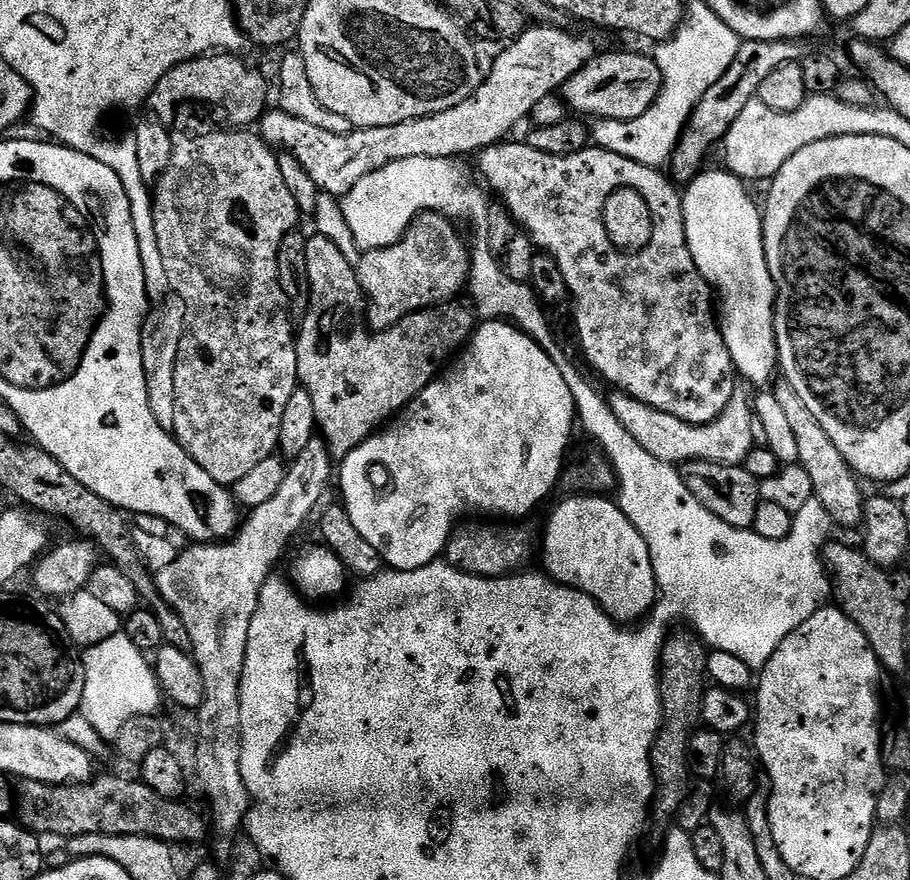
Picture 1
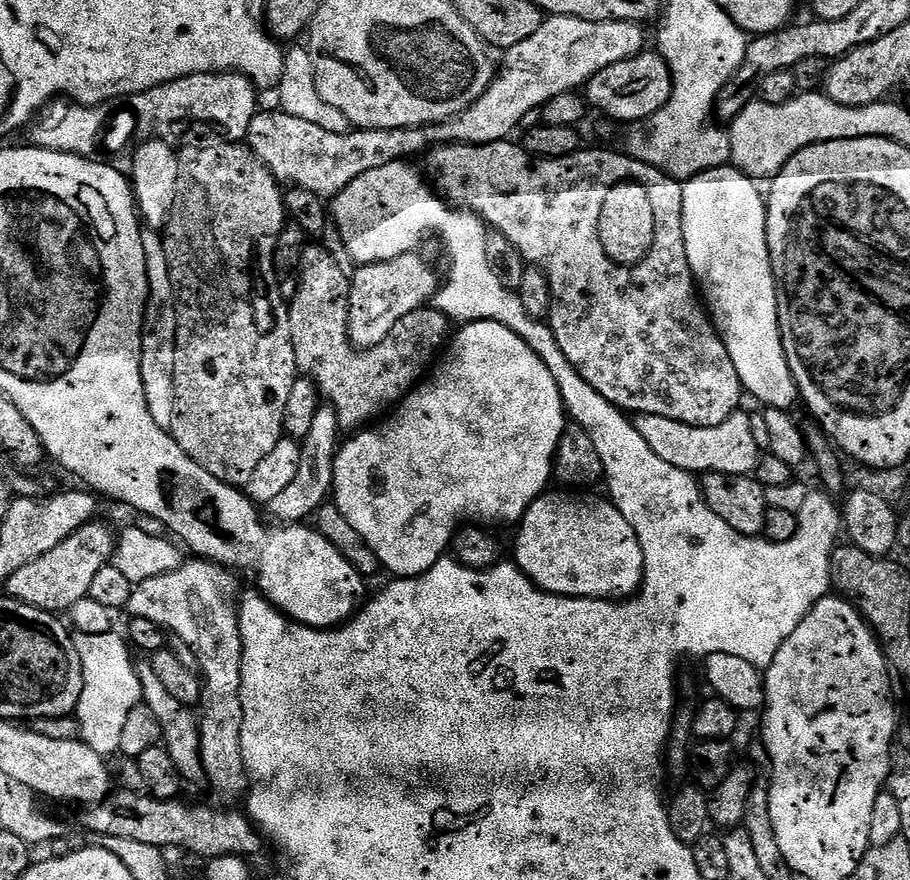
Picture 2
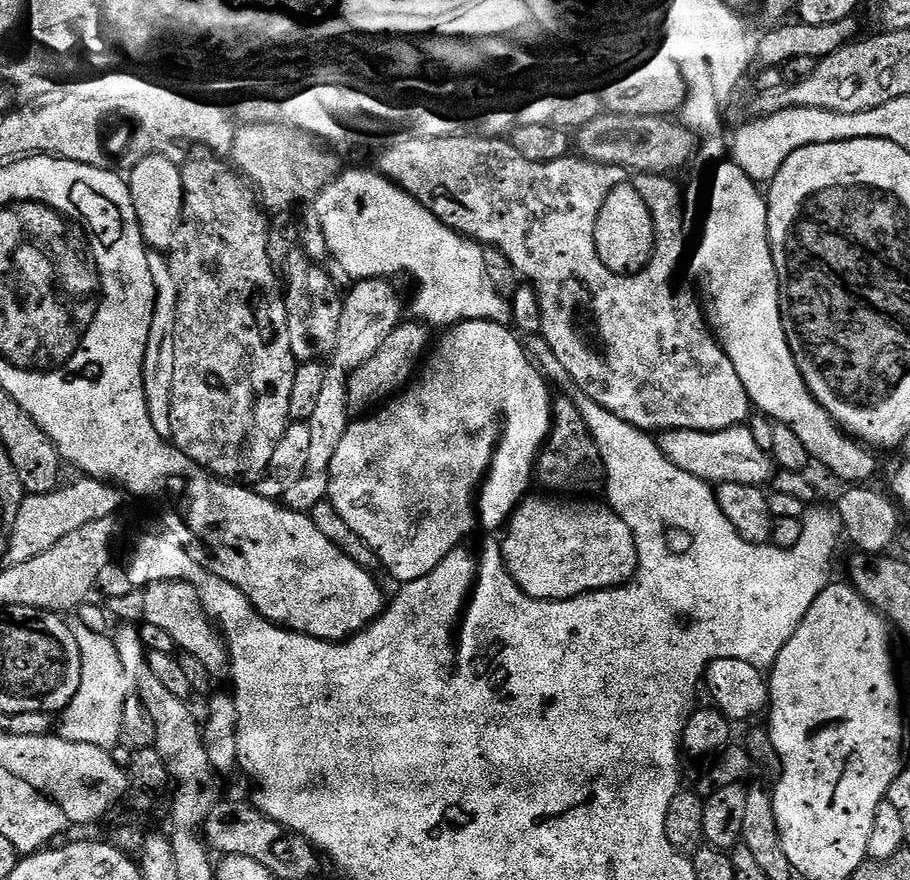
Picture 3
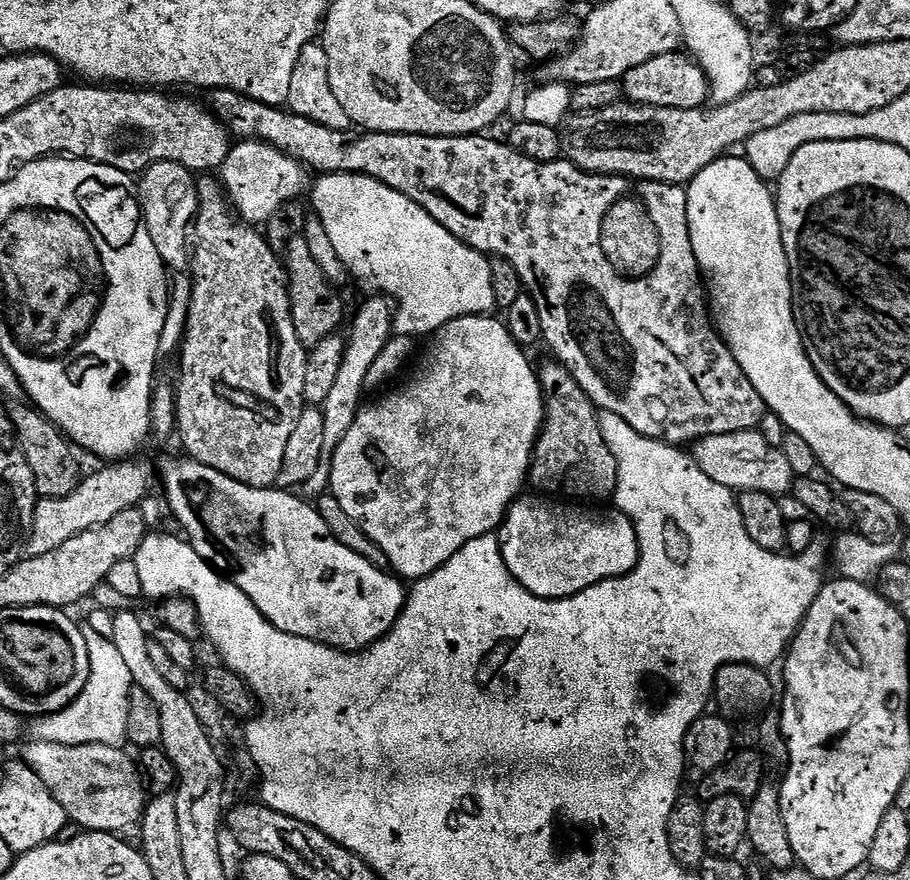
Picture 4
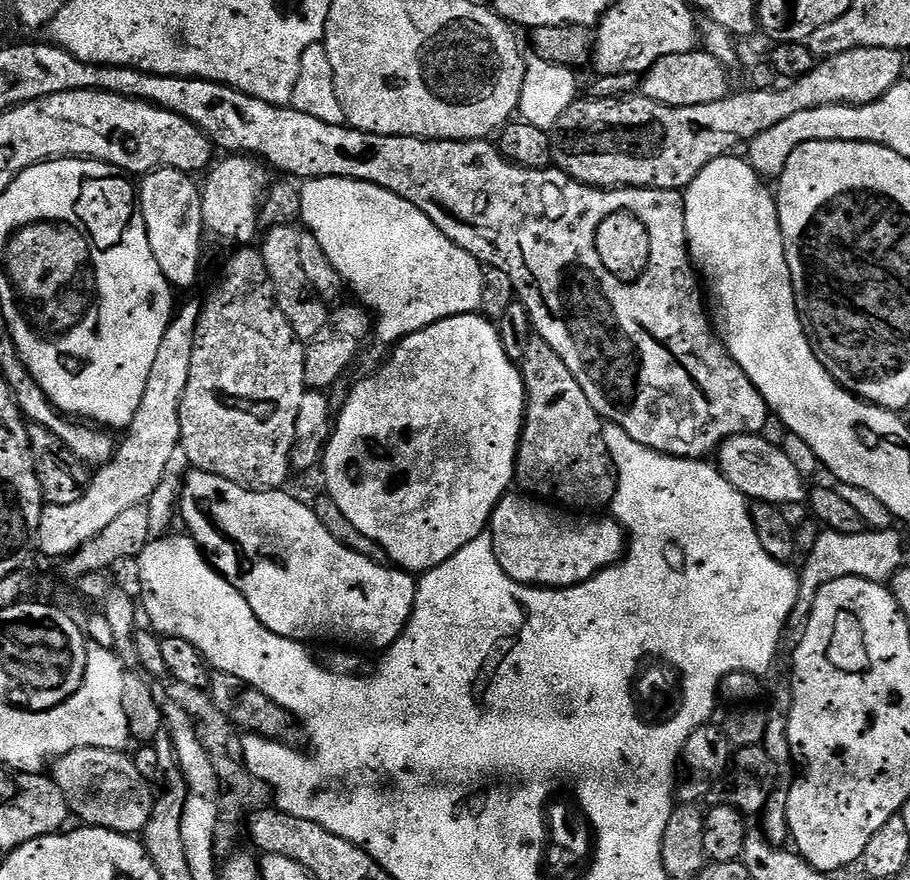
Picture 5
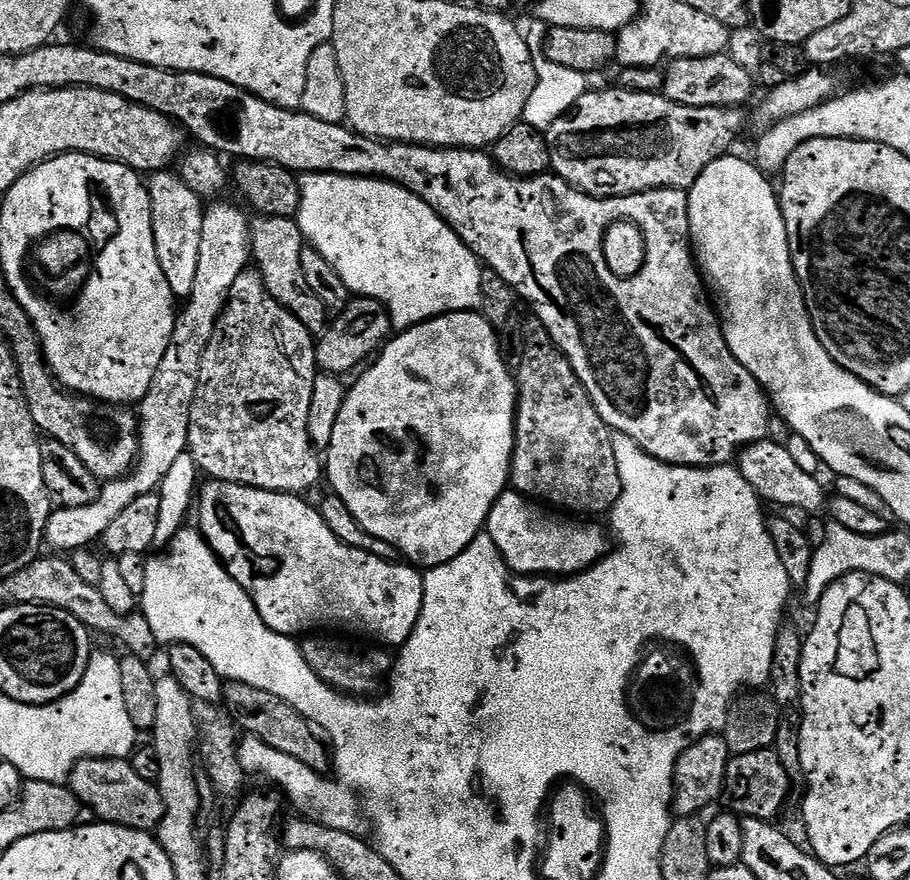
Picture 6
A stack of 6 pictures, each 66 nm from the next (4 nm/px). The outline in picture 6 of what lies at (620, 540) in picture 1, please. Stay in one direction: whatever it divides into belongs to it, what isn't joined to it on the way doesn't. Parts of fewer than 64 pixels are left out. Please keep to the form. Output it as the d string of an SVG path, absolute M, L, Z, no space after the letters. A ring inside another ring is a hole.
M506 490L490 510L486 534L494 546L498 546L509 572L522 576L563 578L587 573L609 551L609 533L604 533L596 524L599 523L557 514L529 500L521 492Z

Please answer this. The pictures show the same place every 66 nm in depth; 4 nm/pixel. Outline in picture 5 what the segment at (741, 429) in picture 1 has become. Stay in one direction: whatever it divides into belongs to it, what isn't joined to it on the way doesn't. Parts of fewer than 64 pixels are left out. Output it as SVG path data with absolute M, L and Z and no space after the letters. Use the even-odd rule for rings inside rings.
M760 434L755 436L735 436L725 440L718 449L718 467L730 482L730 486L743 494L749 501L761 504L805 503L805 481L800 476L785 449L771 445Z

